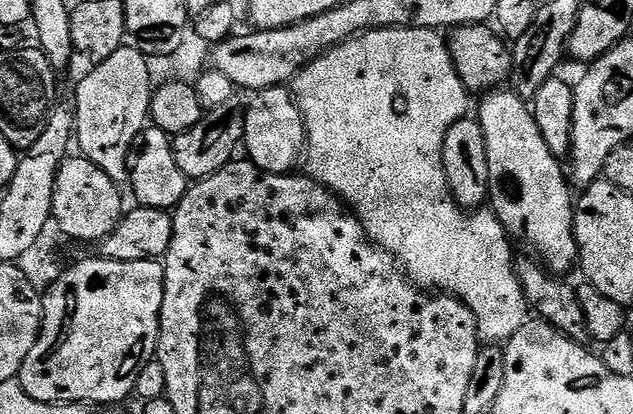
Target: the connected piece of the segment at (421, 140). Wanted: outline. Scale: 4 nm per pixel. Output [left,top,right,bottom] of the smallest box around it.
[290,28,530,346]

